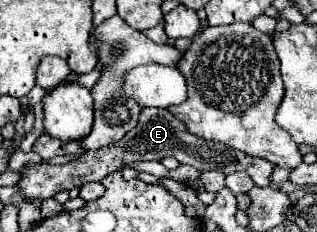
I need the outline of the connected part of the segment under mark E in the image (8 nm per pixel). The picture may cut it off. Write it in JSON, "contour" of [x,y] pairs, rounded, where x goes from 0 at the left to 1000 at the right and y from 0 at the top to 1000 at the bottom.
{"contour":[[[448,466],[435,543],[423,560],[410,560],[385,603],[372,603],[366,621],[353,621],[341,638],[315,638],[303,655],[265,655],[259,681],[215,698],[202,716],[164,716],[145,698],[88,707],[82,741],[63,759],[50,802],[82,862],[101,862],[101,853],[145,862],[145,853],[164,853],[170,836],[183,836],[189,819],[221,819],[221,810],[259,802],[271,784],[315,784],[334,750],[379,733],[404,698],[505,690],[517,672],[549,672],[568,707],[599,707],[618,733],[700,733],[707,750],[770,733],[789,750],[789,767],[801,776],[808,802],[826,802],[826,810],[858,802],[858,784],[852,784],[852,754],[864,720],[858,703],[782,672],[751,647],[732,647],[707,621],[662,612],[662,603],[650,612],[612,578],[593,578],[580,534],[568,517],[555,517],[549,500],[536,500],[536,483],[524,483],[517,466]]]}

